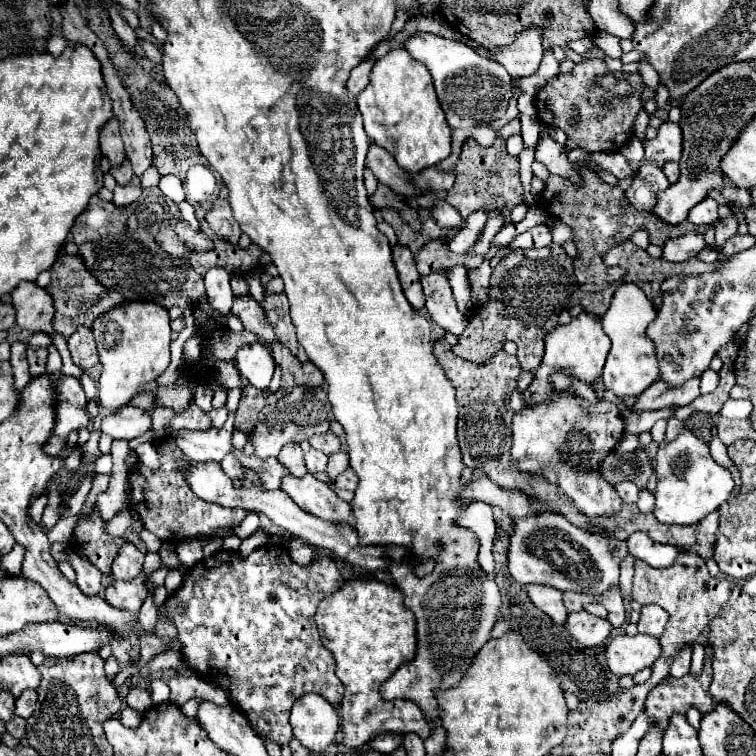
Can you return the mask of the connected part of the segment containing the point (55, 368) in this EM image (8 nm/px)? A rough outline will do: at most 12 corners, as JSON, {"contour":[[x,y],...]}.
{"contour":[[54,343],[48,347],[46,373],[58,373],[62,367],[60,353]]}

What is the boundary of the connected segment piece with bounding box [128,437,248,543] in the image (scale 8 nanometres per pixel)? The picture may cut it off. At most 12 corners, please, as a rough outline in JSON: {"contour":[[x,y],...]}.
{"contour":[[174,441],[160,467],[130,471],[130,505],[160,541],[204,537],[248,515],[198,499],[176,467]]}

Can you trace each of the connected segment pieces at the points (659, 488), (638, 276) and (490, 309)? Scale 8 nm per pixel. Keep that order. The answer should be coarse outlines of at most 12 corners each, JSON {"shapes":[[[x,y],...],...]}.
{"shapes":[[[690,429],[656,453],[660,523],[700,521],[734,495]],[[632,241],[612,247],[606,265],[624,267],[634,283],[660,307],[660,283],[676,273],[714,271],[692,257],[684,263],[652,259]],[[556,245],[492,271],[452,347],[484,363],[512,339],[524,371],[572,305],[602,317],[614,289],[584,293]]]}

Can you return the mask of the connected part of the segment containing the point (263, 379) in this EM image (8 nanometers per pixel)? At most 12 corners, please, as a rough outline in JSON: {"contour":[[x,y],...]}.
{"contour":[[262,343],[240,347],[234,365],[250,385],[266,389],[274,359]]}

